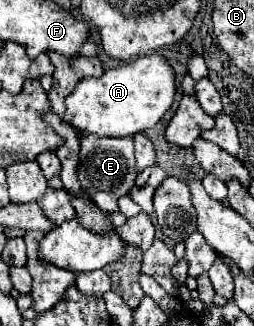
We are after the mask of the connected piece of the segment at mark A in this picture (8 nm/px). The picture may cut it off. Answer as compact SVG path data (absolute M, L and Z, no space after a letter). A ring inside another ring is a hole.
M147 54L107 70L101 78L83 78L65 98L65 122L83 134L125 138L153 128L175 100L175 72L165 56Z

